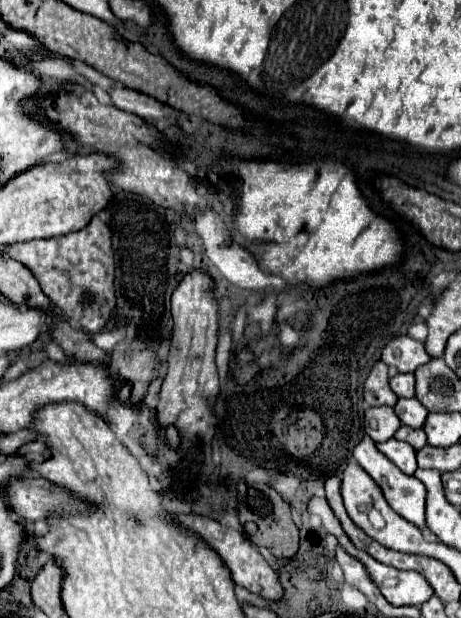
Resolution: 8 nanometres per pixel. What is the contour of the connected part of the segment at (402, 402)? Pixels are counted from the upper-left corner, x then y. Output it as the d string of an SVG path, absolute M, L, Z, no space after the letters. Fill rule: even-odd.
M416 397L412 399L398 399L394 405L394 411L398 415L398 419L402 421L402 425L408 425L412 429L418 429L424 425L428 411L422 407L422 403L418 403Z

